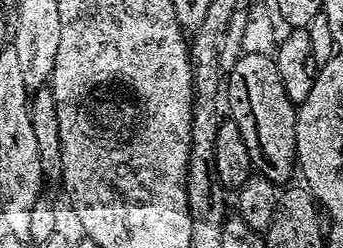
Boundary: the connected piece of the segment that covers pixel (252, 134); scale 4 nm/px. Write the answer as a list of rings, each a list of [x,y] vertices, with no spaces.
[[[243,53],[240,59],[231,67],[231,76],[225,79],[225,107],[229,110],[229,117],[241,129],[241,137],[245,141],[245,149],[249,149],[251,166],[260,175],[277,185],[288,182],[291,174],[296,174],[297,160],[295,158],[295,138],[297,125],[295,124],[296,104],[289,101],[285,93],[285,85],[281,85],[281,73],[277,73],[277,65],[271,55],[261,53]]]

